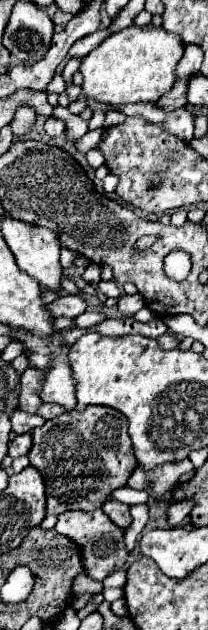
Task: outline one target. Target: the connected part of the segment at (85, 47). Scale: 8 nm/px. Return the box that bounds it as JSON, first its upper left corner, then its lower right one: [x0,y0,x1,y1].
[70,29,108,57]

